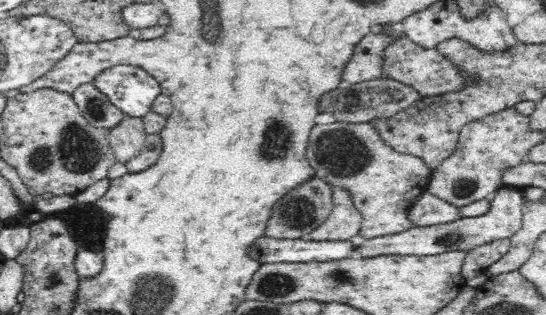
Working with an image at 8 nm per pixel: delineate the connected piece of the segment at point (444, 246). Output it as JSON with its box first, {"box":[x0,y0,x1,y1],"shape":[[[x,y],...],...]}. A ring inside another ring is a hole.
{"box":[355,186,525,257],"shape":[[[506,186],[499,189],[491,197],[490,210],[485,215],[476,218],[461,217],[445,223],[435,225],[412,225],[407,231],[398,234],[384,235],[378,238],[368,239],[356,249],[355,257],[377,257],[379,255],[439,255],[446,251],[463,251],[478,248],[498,239],[510,239],[522,226],[522,207],[525,202],[523,192],[509,189]]]}

